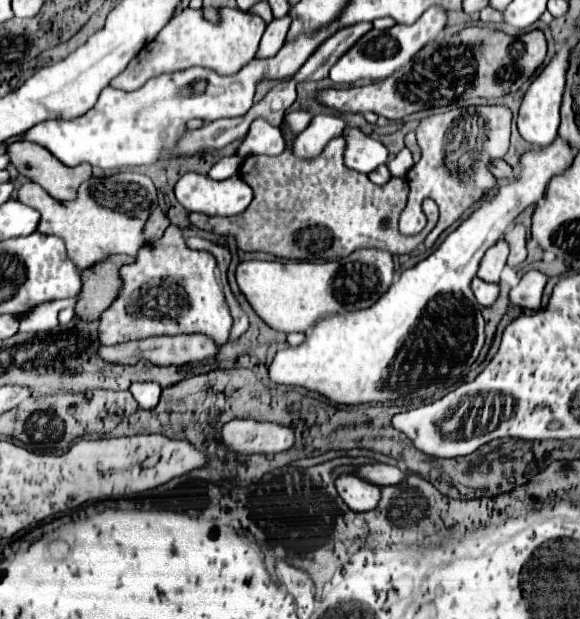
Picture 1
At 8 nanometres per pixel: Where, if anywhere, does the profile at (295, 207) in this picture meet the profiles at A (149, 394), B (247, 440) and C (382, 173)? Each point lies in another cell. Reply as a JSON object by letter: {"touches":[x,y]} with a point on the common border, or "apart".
{"A":"apart","B":"apart","C":{"touches":[377,183]}}

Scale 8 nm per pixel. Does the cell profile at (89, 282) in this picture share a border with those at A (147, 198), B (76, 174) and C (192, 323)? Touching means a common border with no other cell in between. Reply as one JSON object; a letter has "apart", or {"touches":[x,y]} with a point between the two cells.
{"A":{"touches":[106,256]},"B":"apart","C":{"touches":[119,287]}}

